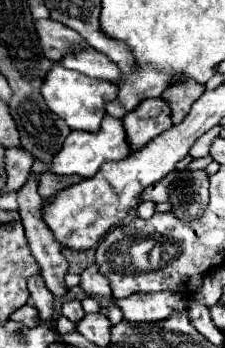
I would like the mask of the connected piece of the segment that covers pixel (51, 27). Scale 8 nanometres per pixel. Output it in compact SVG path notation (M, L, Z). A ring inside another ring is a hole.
M39 19L35 21L35 29L39 35L39 43L43 47L43 53L51 57L53 61L61 61L69 53L69 45L83 43L83 37L75 33L73 29L67 29L67 25L59 25L51 19Z

